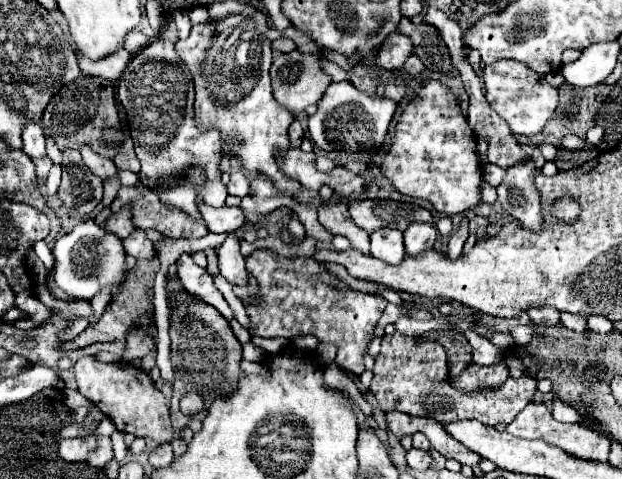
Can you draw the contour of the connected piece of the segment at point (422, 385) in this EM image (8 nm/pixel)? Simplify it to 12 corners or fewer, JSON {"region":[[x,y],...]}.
{"region":[[385,334],[369,390],[383,412],[511,424],[537,378],[451,386],[437,340]]}

